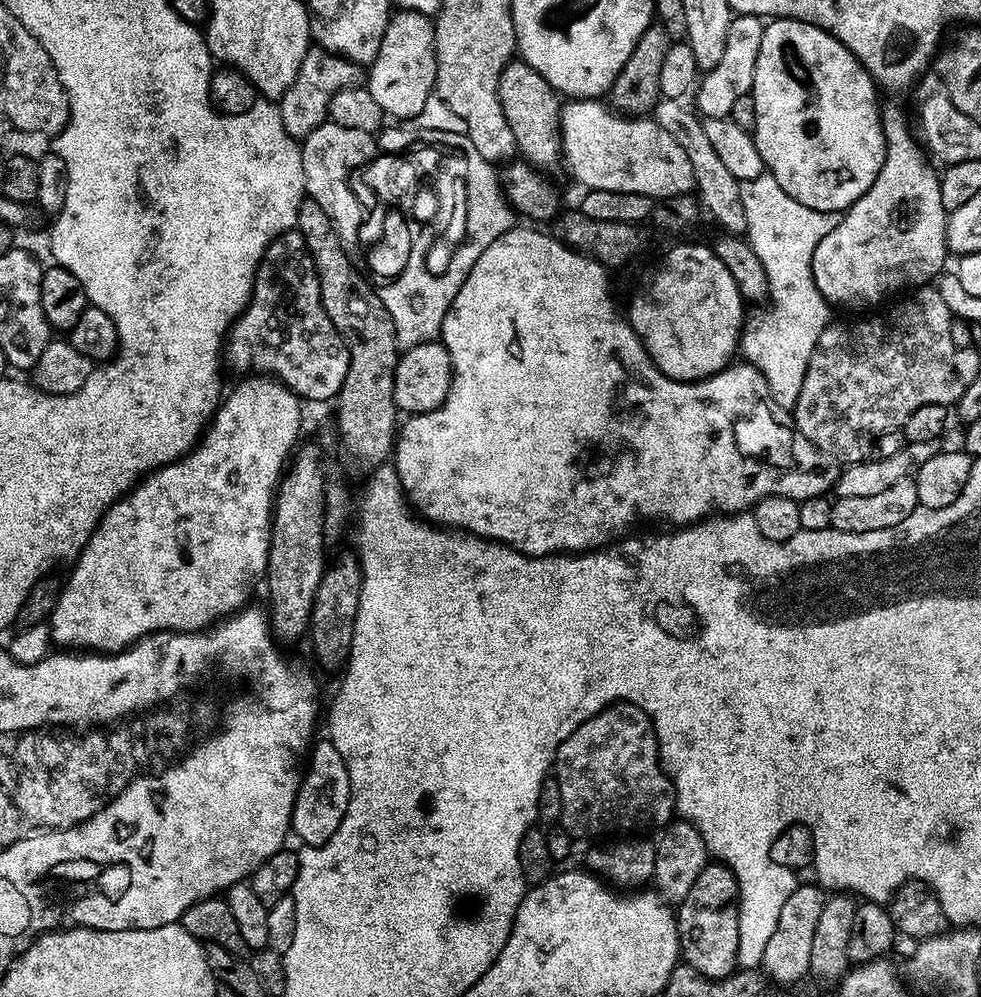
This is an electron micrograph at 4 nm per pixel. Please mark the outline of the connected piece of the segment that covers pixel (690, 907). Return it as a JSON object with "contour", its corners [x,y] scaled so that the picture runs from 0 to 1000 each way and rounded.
{"contour":[[[733,865],[722,866],[712,877],[703,897],[688,912],[696,966],[725,983],[735,983],[751,974],[753,912],[754,894],[746,872]]]}

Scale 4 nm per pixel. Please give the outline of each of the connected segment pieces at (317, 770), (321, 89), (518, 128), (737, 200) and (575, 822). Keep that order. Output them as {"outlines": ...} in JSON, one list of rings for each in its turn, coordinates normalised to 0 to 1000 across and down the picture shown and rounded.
{"outlines":[[[[333,740],[323,741],[313,755],[312,769],[306,780],[306,791],[298,813],[297,834],[307,843],[305,846],[323,851],[333,845],[340,832],[349,828],[349,820],[353,820],[353,808],[357,808],[358,795],[357,776],[349,756],[345,756]]],[[[325,46],[315,47],[312,58],[308,58],[308,66],[304,70],[304,78],[300,78],[297,86],[284,97],[283,107],[287,126],[292,126],[292,134],[296,134],[303,142],[309,141],[322,127],[334,120],[334,107],[347,90],[370,85],[373,72],[366,64],[359,64],[353,58],[333,52]]],[[[523,58],[519,60],[517,66],[512,70],[510,81],[508,82],[508,98],[512,106],[512,114],[516,114],[516,122],[520,130],[524,130],[524,142],[526,151],[537,163],[547,171],[560,171],[573,160],[573,145],[571,142],[571,109],[573,100],[569,93],[559,85],[557,78],[548,74],[535,60]]],[[[674,99],[665,112],[669,124],[683,133],[699,151],[699,156],[707,168],[708,190],[719,212],[726,215],[741,236],[759,236],[761,227],[759,212],[756,208],[754,182],[748,179],[748,175],[737,165],[732,154],[729,153],[728,146],[721,139],[715,117],[708,111],[703,112],[696,104],[697,102],[693,100]]],[[[622,706],[606,720],[593,724],[593,728],[589,728],[589,732],[585,732],[585,736],[569,748],[565,777],[569,792],[573,792],[570,829],[576,830],[588,844],[652,837],[661,832],[656,830],[673,832],[686,821],[689,814],[689,793],[685,791],[685,782],[673,764],[673,749],[665,722],[645,706]]]]}

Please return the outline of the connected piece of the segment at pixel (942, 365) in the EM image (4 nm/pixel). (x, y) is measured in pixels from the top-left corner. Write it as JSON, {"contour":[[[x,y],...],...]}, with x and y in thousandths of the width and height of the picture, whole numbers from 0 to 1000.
{"contour":[[[938,287],[922,299],[918,305],[906,311],[905,317],[869,321],[865,325],[846,323],[838,331],[838,339],[834,339],[834,347],[822,367],[818,395],[813,395],[813,403],[806,410],[807,419],[812,431],[832,450],[853,463],[865,466],[886,460],[896,437],[920,430],[924,419],[928,419],[936,407],[970,407],[983,394],[984,386],[972,373],[976,349],[968,343],[968,323],[972,316],[961,303],[960,295],[954,287]]]}

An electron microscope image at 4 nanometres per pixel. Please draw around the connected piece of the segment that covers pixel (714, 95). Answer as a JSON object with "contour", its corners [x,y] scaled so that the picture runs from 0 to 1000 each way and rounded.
{"contour":[[[751,15],[747,19],[744,34],[740,38],[740,54],[736,54],[736,62],[732,62],[727,69],[717,73],[707,92],[710,104],[708,107],[715,117],[745,117],[748,102],[766,93],[769,82],[769,62],[773,62],[773,46],[777,46],[779,26],[780,21],[774,16]]]}

